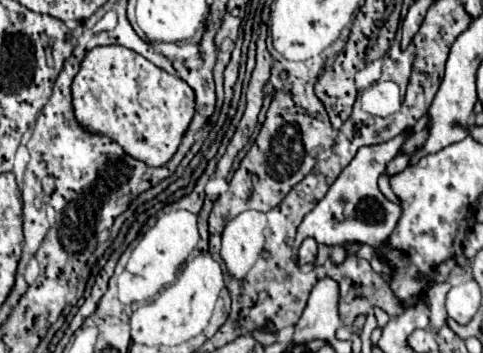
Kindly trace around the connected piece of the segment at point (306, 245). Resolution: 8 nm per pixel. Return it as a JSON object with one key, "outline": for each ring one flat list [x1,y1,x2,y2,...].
{"outline":[[306,238,302,242,300,250,298,250,298,264,308,264,308,262,314,264,314,260,316,260,316,248,318,248,316,240,314,238]]}

